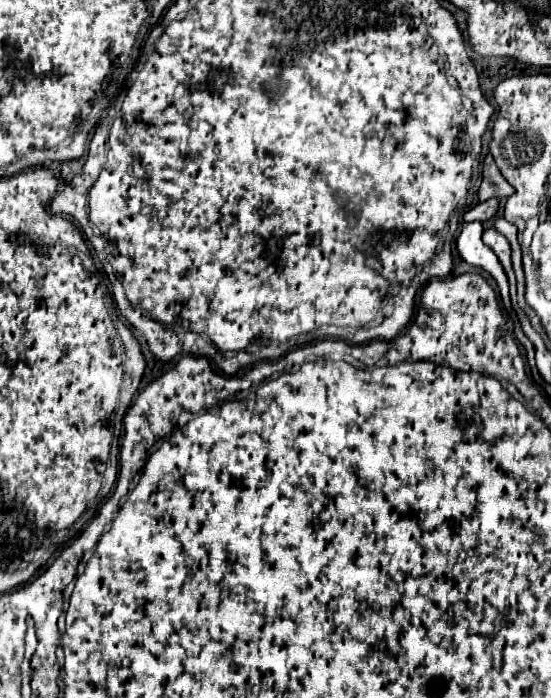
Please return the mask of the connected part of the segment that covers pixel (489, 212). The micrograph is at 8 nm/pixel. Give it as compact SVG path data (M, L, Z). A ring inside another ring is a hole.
M491 198L487 202L479 202L471 210L467 210L463 218L465 218L465 222L473 222L473 220L485 222L485 220L491 220L497 214L497 206L499 206L499 200L497 198Z

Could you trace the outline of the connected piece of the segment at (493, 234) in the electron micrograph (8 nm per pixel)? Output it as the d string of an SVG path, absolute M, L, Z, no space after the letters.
M487 228L483 232L483 242L485 246L489 246L495 256L499 258L507 278L509 278L509 284L511 284L511 300L513 300L513 284L515 284L515 274L513 274L513 268L511 268L511 248L509 248L509 242L505 236L501 236L495 228Z

